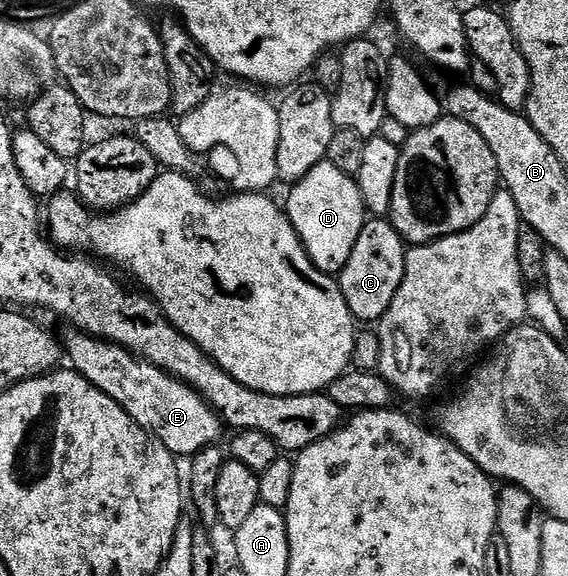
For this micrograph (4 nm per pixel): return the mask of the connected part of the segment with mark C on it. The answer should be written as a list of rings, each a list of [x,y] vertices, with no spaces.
[[[376,216],[365,221],[358,236],[358,244],[354,244],[350,260],[346,260],[338,275],[340,291],[357,323],[379,323],[386,308],[390,308],[390,300],[394,300],[394,292],[398,292],[402,284],[406,268],[405,253],[406,244],[400,239],[387,217]]]

